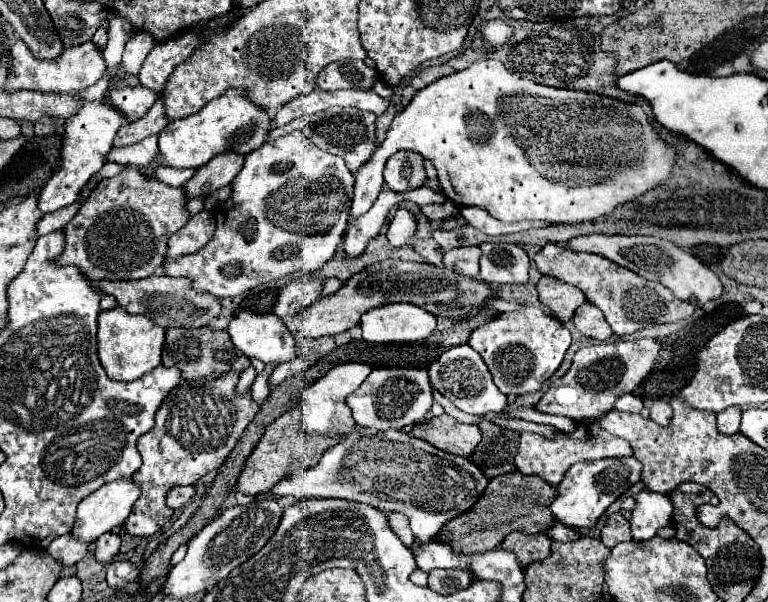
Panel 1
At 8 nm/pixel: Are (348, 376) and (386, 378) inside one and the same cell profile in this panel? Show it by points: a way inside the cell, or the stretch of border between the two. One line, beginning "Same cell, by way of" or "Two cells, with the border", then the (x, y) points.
Two cells, with the border (356, 426), (356, 422), (351, 416), (350, 408), (347, 406), (346, 397), (349, 397), (362, 385), (366, 377), (373, 371), (373, 368)

